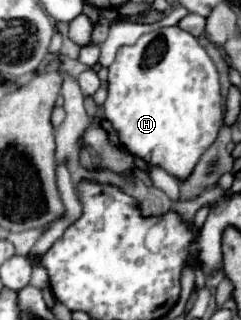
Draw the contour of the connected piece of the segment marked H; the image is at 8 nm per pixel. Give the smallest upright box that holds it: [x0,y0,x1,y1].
[103,27,223,181]

